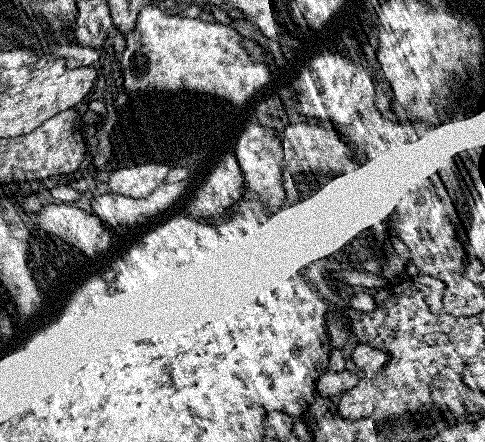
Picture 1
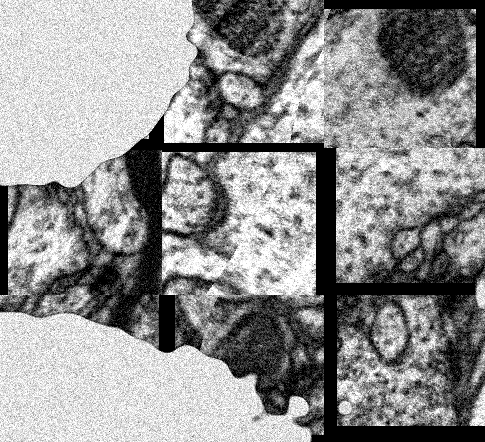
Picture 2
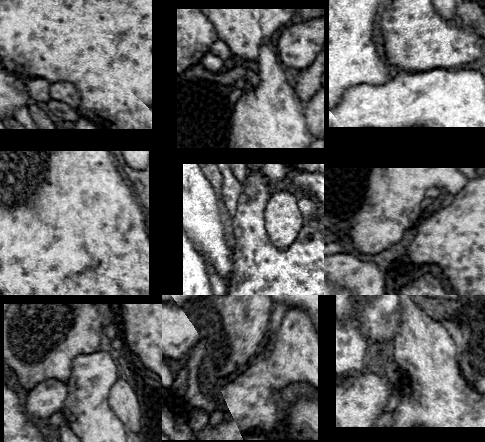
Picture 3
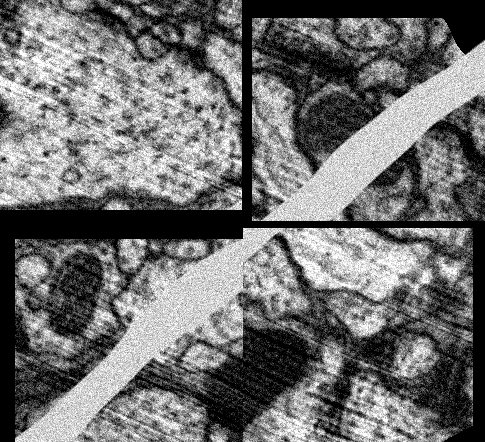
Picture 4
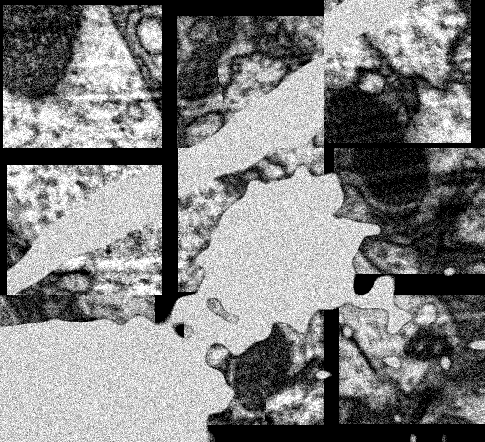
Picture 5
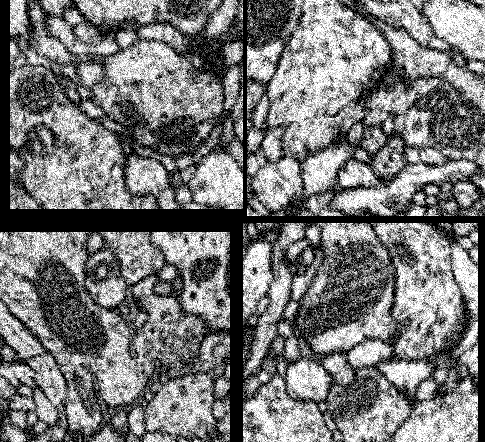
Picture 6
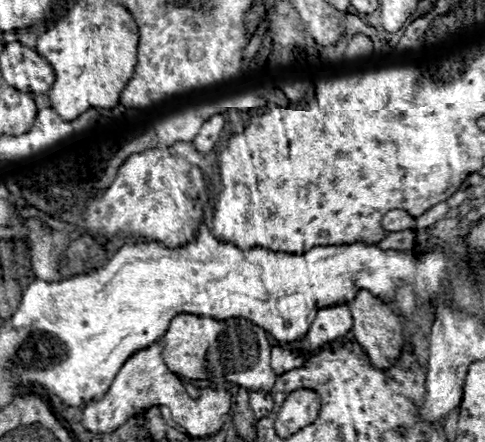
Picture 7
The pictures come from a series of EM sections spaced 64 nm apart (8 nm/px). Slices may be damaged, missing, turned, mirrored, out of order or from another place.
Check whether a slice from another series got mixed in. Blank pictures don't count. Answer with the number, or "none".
6

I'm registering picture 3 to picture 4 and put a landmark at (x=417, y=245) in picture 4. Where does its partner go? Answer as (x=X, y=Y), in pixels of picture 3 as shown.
(x=340, y=327)

